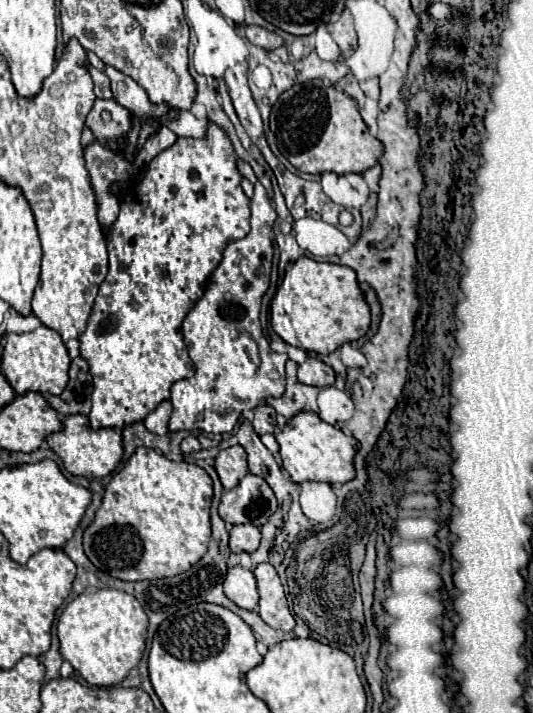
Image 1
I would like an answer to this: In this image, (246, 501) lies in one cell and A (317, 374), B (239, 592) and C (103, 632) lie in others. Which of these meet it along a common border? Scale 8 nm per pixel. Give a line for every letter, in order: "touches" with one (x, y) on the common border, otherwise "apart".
A: apart
B: apart
C: apart

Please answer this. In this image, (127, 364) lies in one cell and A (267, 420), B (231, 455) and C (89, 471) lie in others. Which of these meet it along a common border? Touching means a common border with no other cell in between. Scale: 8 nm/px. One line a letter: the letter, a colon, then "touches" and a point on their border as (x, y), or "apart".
A: apart
B: apart
C: touches (101, 427)

